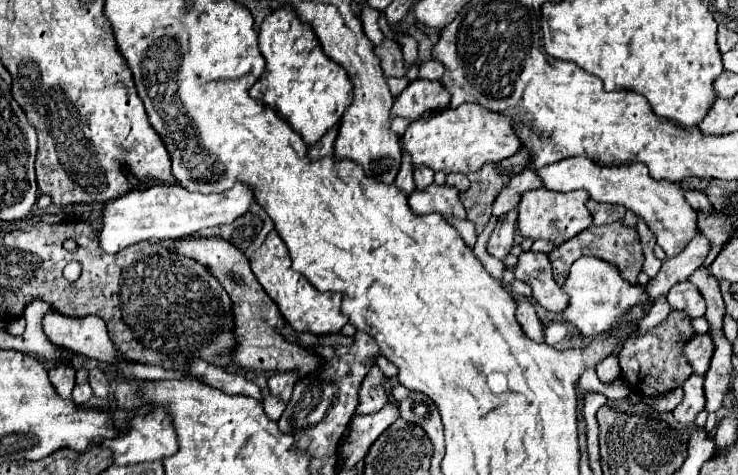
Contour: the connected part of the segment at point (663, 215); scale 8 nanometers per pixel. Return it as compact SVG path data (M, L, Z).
M571 157L559 163L541 167L535 173L543 181L543 187L549 191L567 193L575 189L585 189L589 191L593 201L617 203L617 205L631 209L635 215L639 215L649 225L649 229L655 233L657 243L663 247L667 257L675 257L675 251L683 251L683 245L687 245L695 235L699 235L697 213L695 209L691 209L691 205L685 203L681 187L671 181L653 179L647 167L643 167L643 163L629 163L629 165L619 165L619 167L599 167L597 163L591 163L591 159L587 157Z

